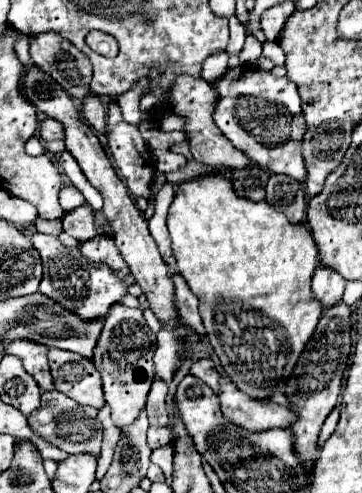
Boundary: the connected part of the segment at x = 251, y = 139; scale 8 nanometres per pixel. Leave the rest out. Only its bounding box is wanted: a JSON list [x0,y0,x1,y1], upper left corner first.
[214,66,306,186]

